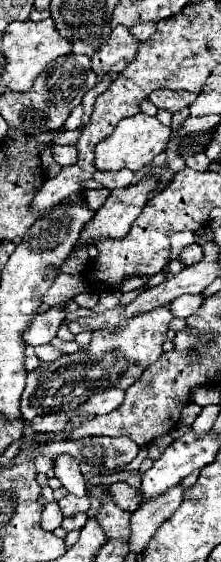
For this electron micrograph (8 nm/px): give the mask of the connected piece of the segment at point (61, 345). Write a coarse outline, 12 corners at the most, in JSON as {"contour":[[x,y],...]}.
{"contour":[[55,337],[51,345],[65,353],[83,349],[75,341],[63,341]]}

